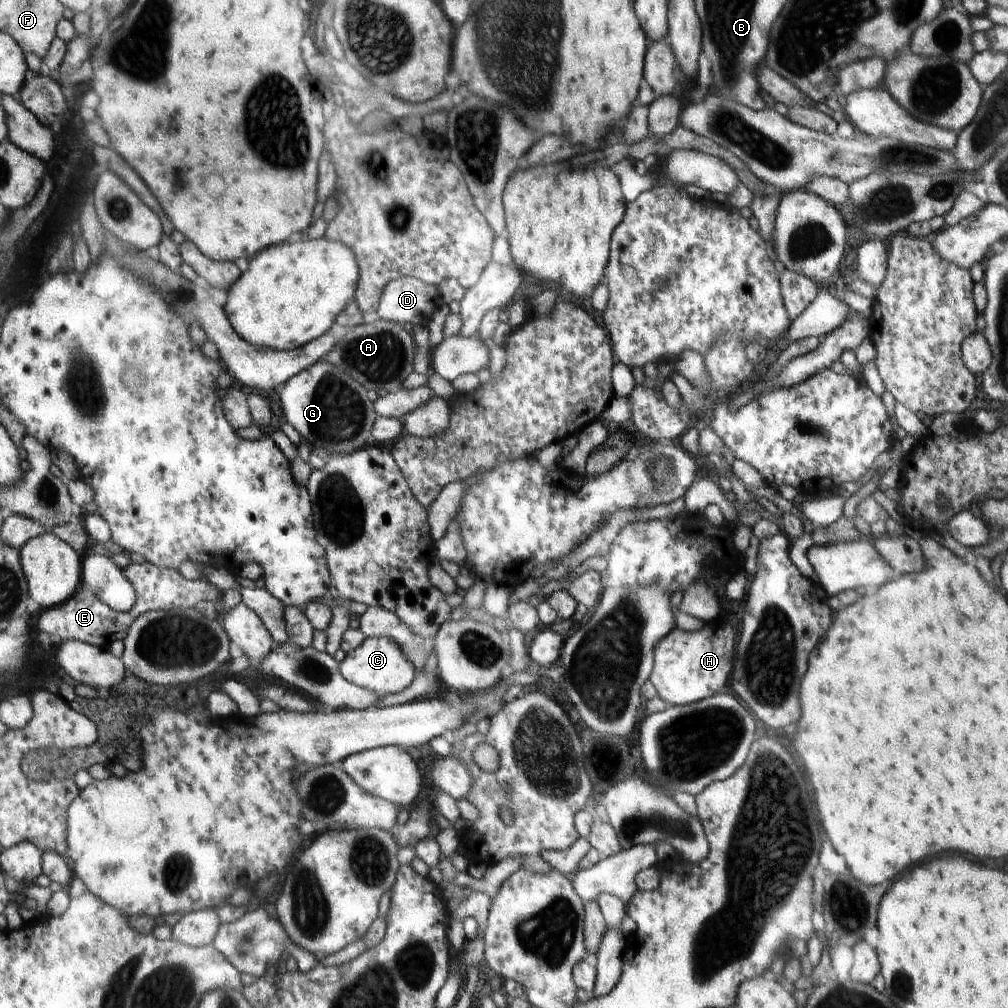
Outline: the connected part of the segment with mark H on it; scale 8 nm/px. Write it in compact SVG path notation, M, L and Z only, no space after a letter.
M710 622L692 632L676 627L656 643L649 681L655 686L657 695L674 706L695 703L724 692L733 669L735 644L736 629L728 622L724 622L724 626Z

